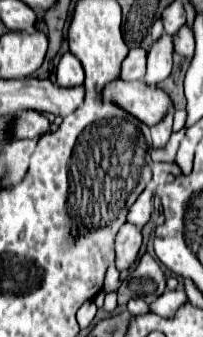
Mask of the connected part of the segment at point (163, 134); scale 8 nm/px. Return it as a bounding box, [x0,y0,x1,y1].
[151,113,173,149]

